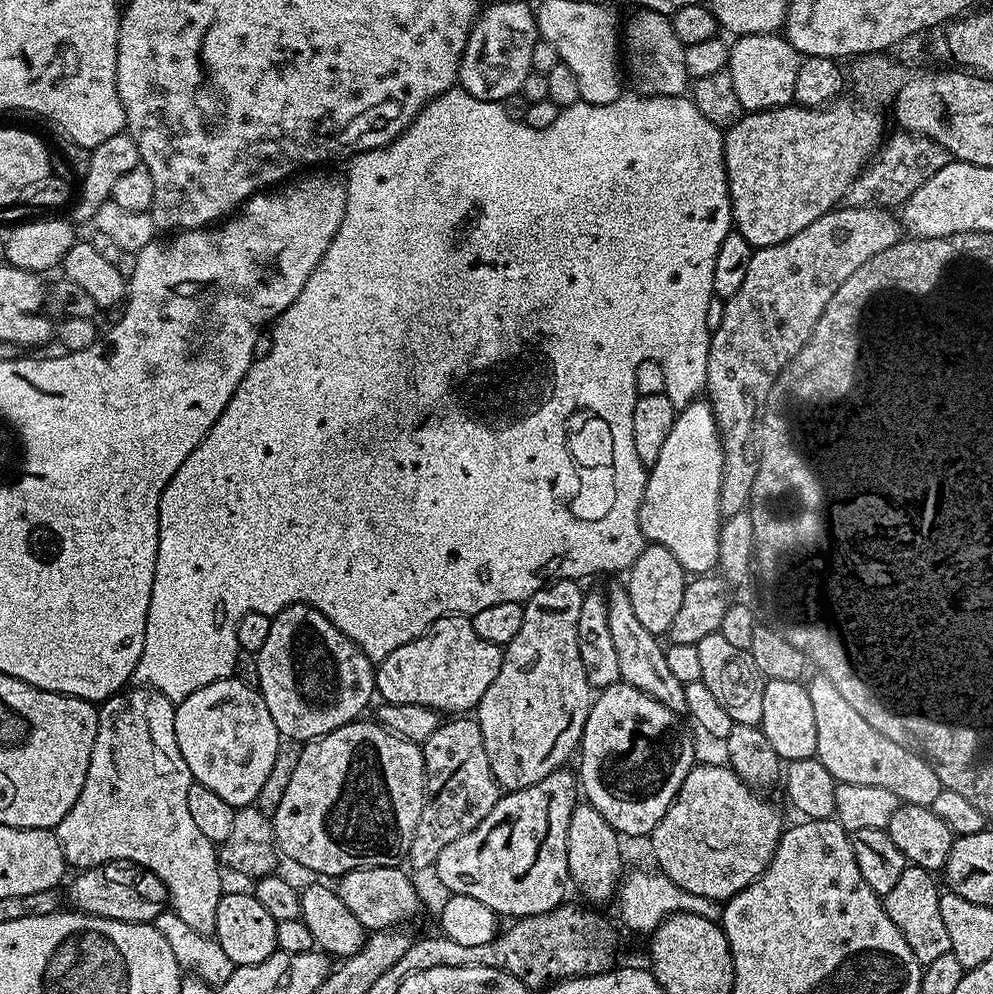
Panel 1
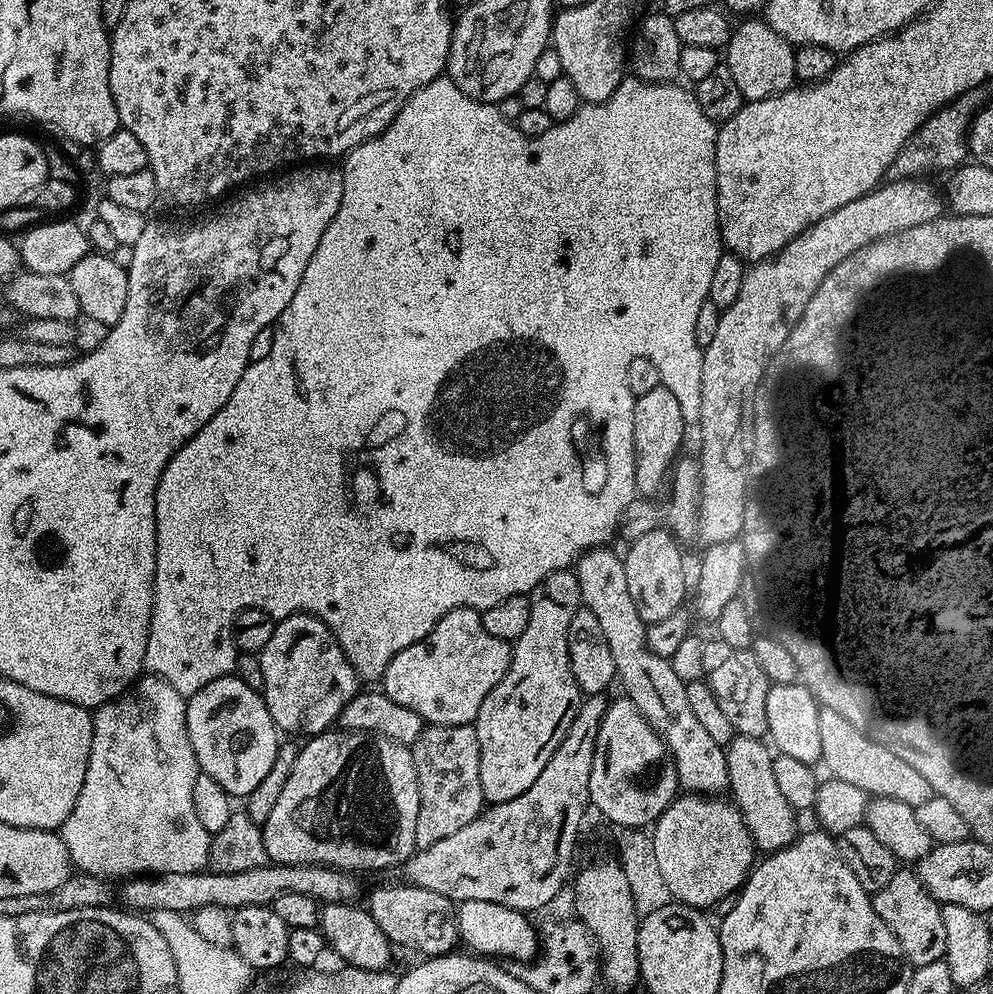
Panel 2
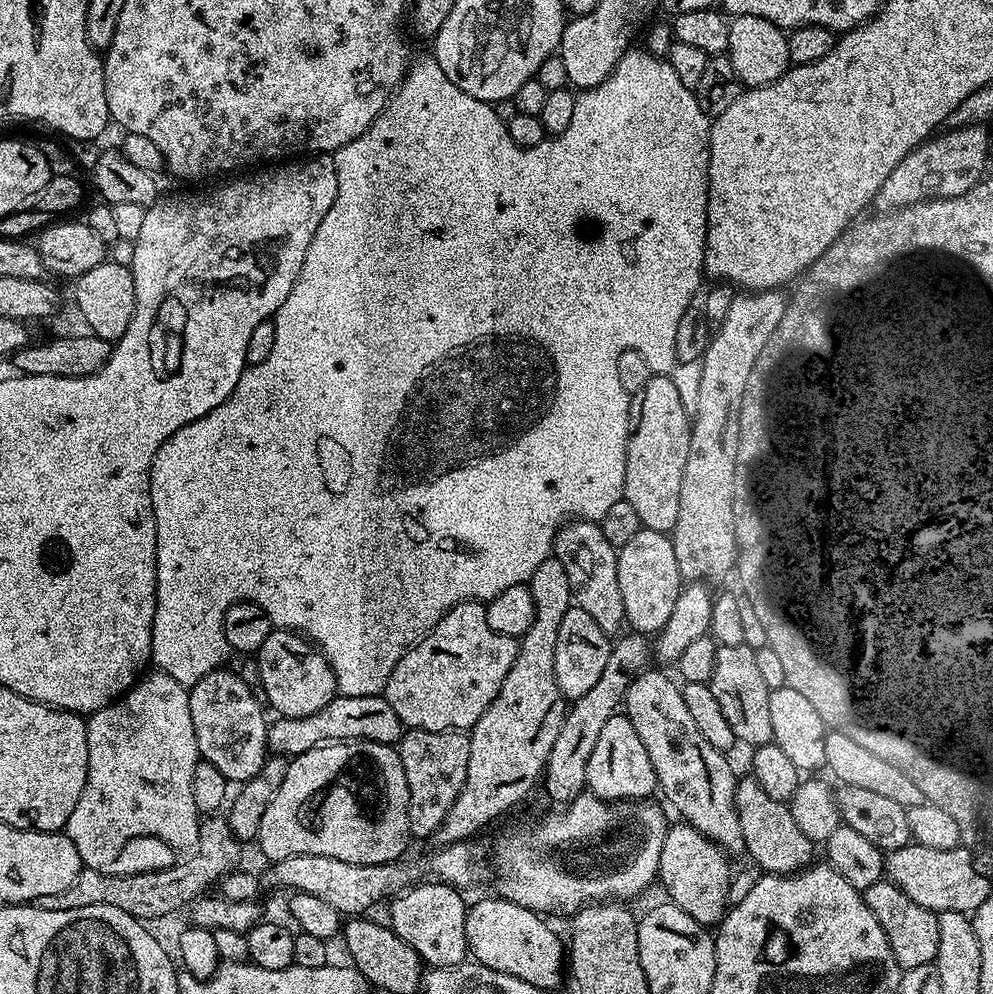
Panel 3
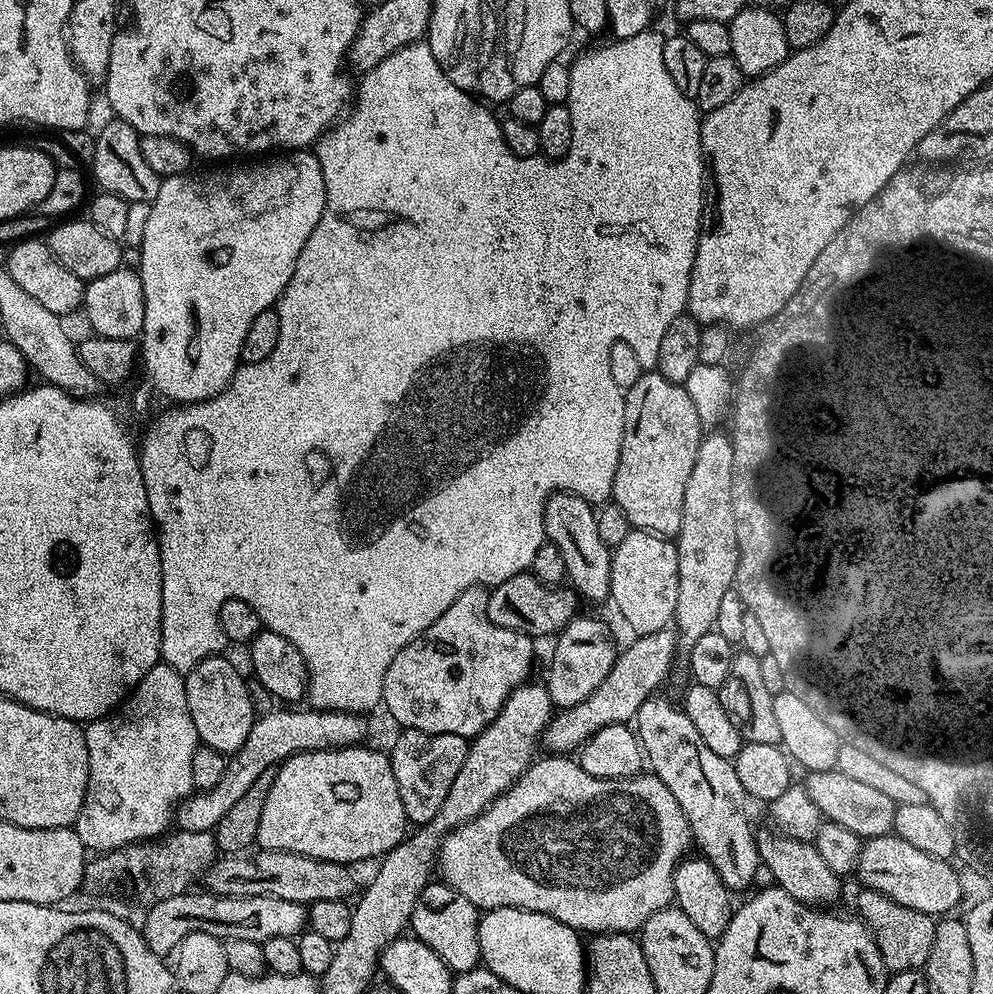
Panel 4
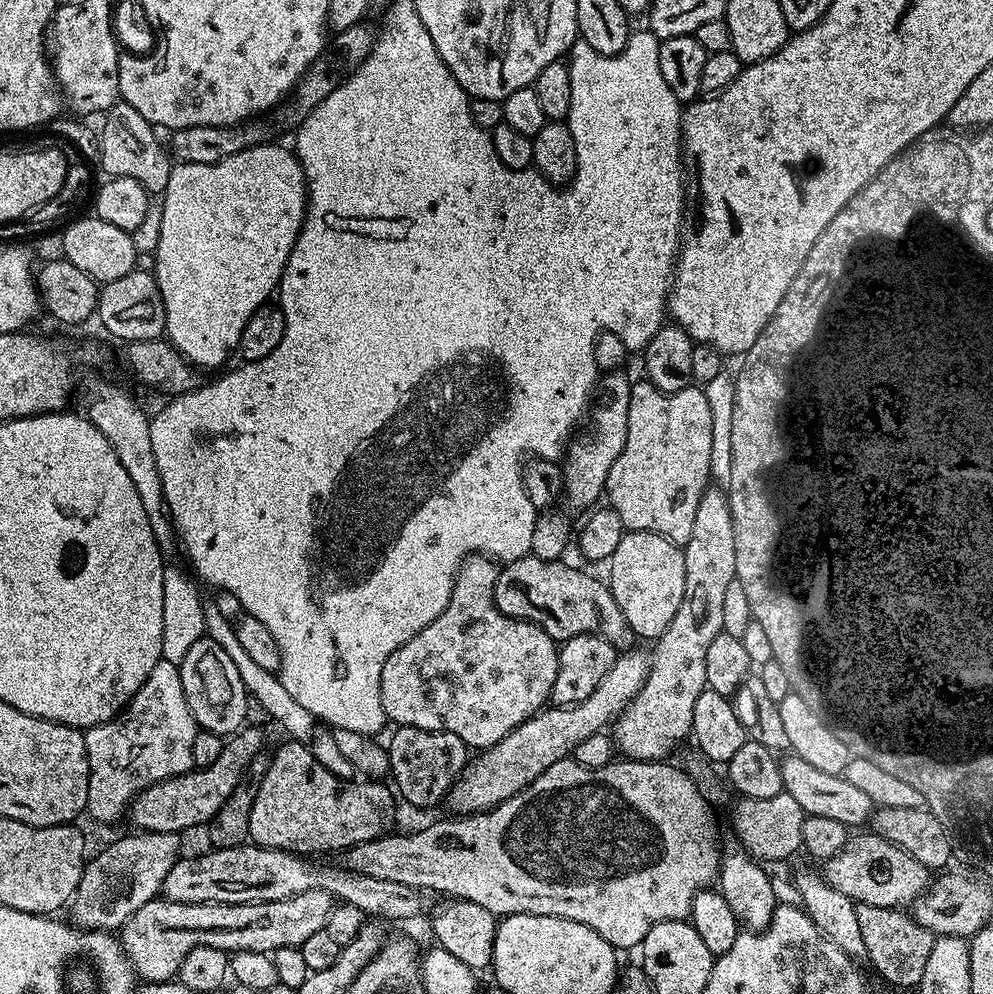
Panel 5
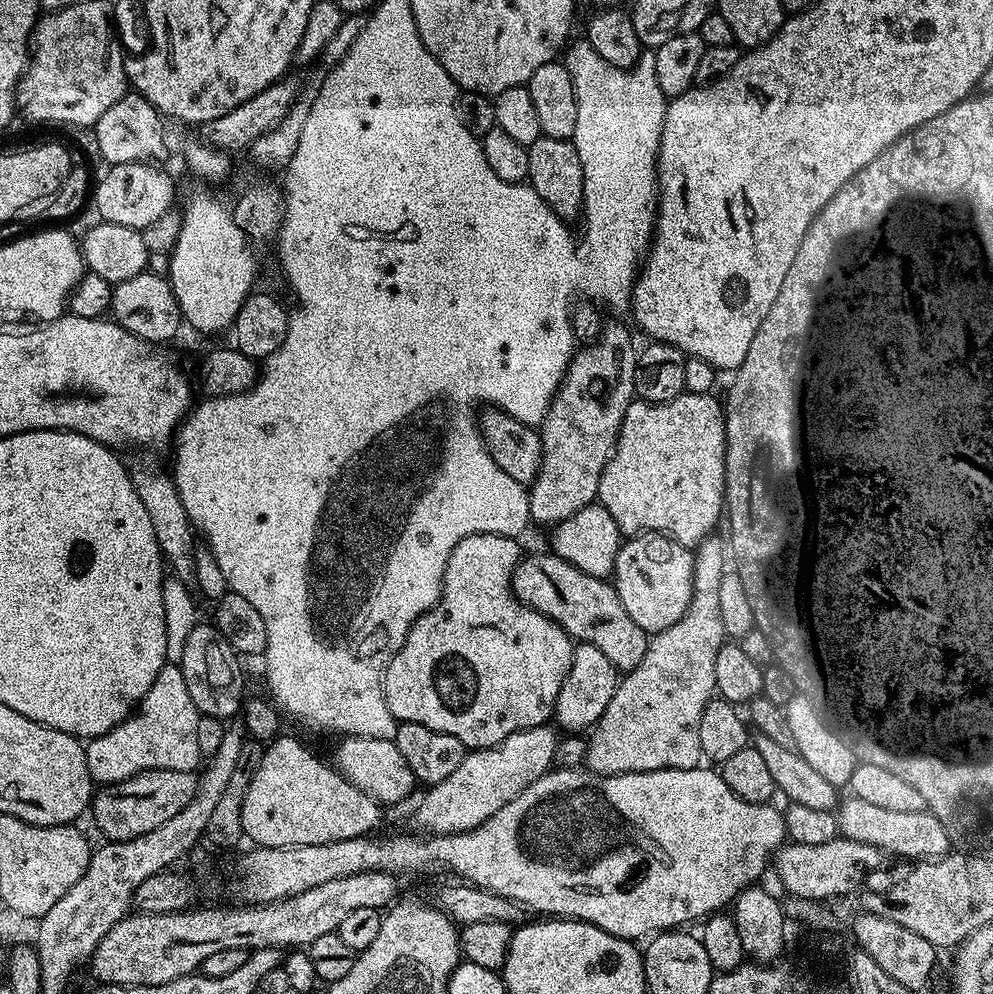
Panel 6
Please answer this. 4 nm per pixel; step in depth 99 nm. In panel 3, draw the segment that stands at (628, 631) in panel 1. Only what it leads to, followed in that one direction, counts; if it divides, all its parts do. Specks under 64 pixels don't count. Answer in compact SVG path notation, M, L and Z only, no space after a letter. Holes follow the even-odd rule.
M573 519L557 531L554 558L562 562L570 578L570 590L575 607L586 610L598 626L609 634L616 634L625 627L622 589L618 586L618 550L606 542L599 523L590 520ZM617 631L617 632L616 632ZM616 632L616 633L615 633ZM645 670L632 679L622 708L638 738L642 738L646 754L650 754L650 766L654 766L659 791L664 791L665 798L676 807L680 815L677 817L683 823L710 838L725 853L743 853L742 831L739 830L735 806L738 776L728 765L729 757L702 738L686 710L686 702L682 702L681 685L664 672L652 671Z

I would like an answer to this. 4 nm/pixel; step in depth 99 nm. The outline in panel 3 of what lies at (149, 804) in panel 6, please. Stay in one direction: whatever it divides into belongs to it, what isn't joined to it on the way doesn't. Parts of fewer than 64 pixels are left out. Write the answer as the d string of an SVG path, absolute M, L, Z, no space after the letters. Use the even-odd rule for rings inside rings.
M337 694L318 714L310 714L306 718L290 718L282 716L271 721L268 730L268 746L275 755L287 756L289 758L302 754L311 748L319 748L322 744L343 744L346 740L369 740L379 744L399 745L400 737L406 729L398 714L394 714L394 706L383 694L379 696L341 696Z

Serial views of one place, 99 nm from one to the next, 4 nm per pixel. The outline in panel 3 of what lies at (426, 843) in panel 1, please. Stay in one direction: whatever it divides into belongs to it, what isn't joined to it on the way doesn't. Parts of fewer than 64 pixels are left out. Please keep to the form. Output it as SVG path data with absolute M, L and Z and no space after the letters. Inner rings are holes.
M410 728L400 737L398 751L406 782L410 786L410 826L413 837L431 837L438 825L450 814L450 806L458 798L466 782L466 766L470 766L469 733L464 730L439 732Z

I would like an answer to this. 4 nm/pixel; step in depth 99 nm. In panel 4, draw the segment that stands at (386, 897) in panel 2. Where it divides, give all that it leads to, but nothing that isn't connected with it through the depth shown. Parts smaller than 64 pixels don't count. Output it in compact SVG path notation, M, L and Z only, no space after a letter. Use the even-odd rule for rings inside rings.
M429 882L412 911L410 932L416 939L426 942L453 973L469 972L481 963L478 942L481 915L481 909L476 908L470 898L462 898L462 894L443 882Z

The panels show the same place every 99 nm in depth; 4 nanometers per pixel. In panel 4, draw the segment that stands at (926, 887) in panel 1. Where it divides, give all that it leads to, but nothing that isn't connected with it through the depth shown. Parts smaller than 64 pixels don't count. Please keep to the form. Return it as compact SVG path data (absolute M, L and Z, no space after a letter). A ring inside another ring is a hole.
M861 887L859 891L856 896L857 910L855 911L874 938L882 954L882 962L887 966L889 973L923 969L928 963L930 950L934 946L936 920L918 910L910 910L910 906L902 906L894 902L894 898L886 898L886 894L881 892L866 887Z

